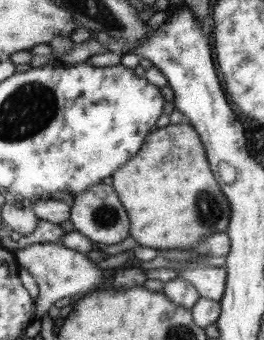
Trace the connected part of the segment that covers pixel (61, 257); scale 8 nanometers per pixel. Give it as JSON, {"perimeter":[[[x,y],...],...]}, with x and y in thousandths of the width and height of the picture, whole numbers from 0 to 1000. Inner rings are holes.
{"perimeter":[[[136,715],[61,735],[68,776],[98,788],[148,841],[133,935],[155,938],[227,876],[292,879],[394,838],[386,791],[314,741],[250,729],[231,715]]]}

